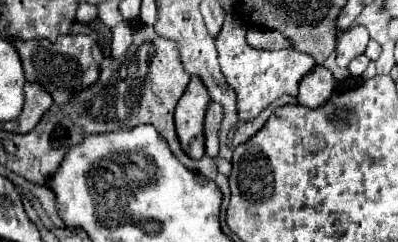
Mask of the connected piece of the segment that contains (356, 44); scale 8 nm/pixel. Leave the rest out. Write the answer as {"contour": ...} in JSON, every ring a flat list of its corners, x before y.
{"contour":[[353,26,343,32,343,36,337,40,337,66,347,68,353,58,365,52,369,42,369,34,363,26]]}

